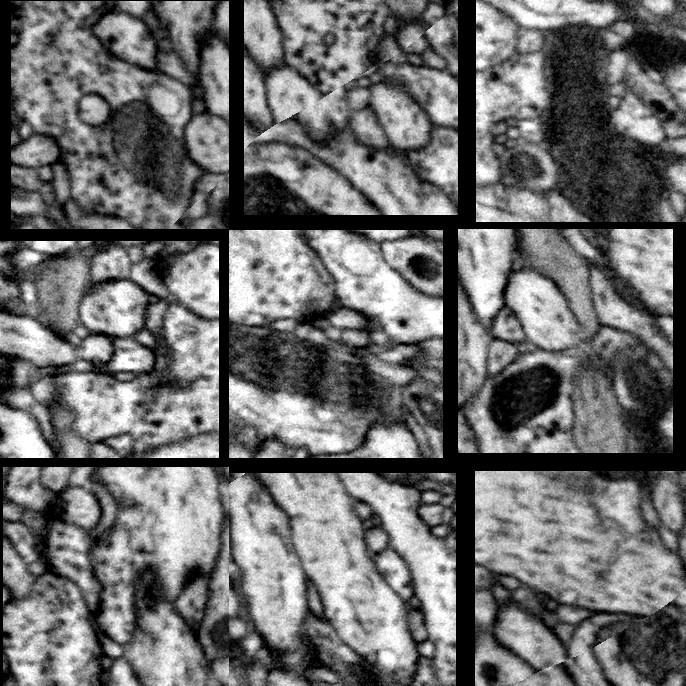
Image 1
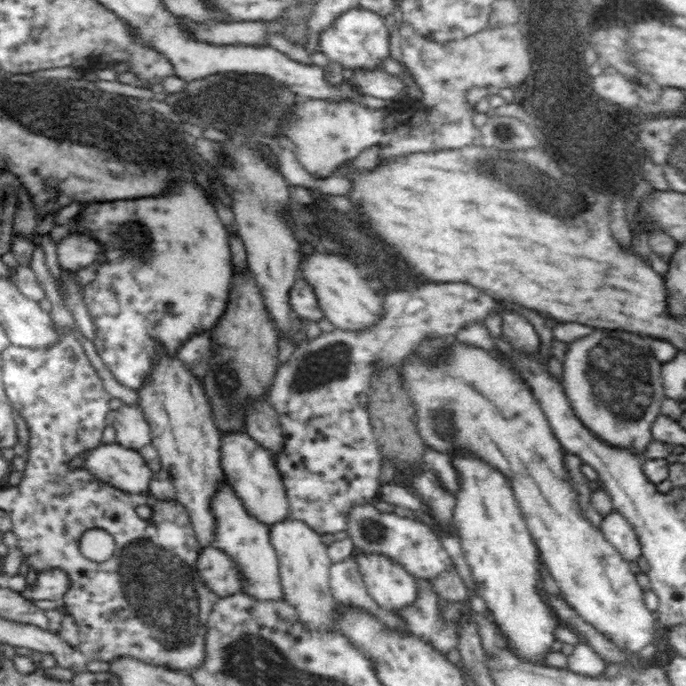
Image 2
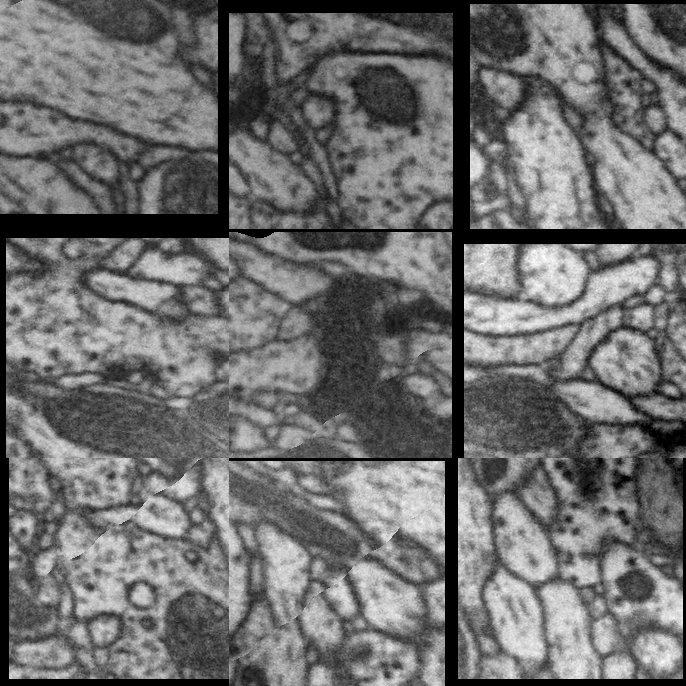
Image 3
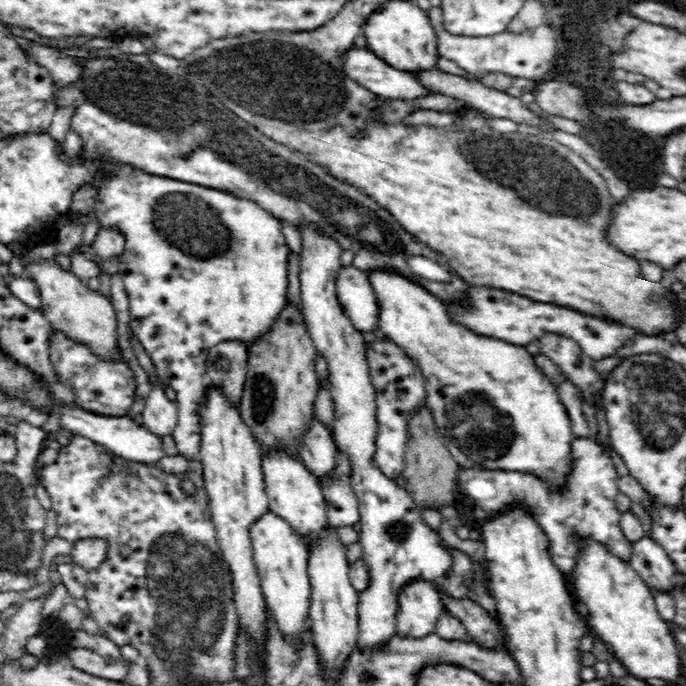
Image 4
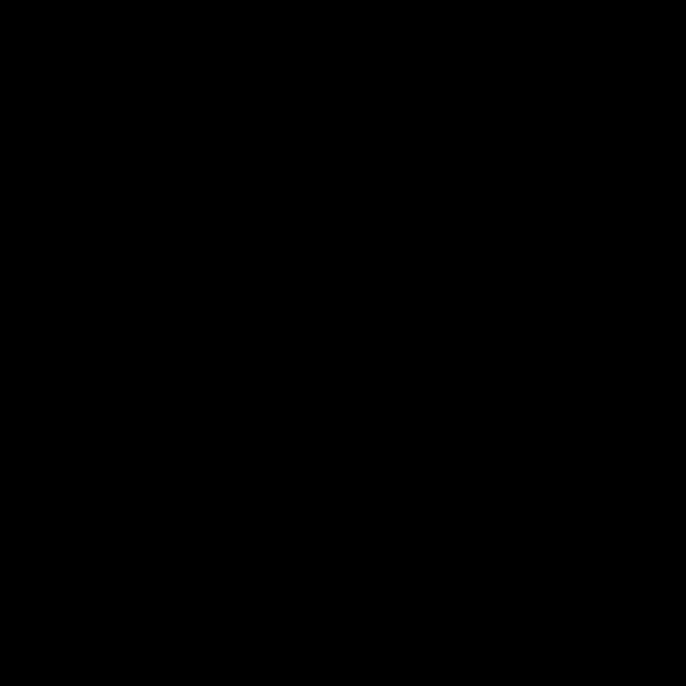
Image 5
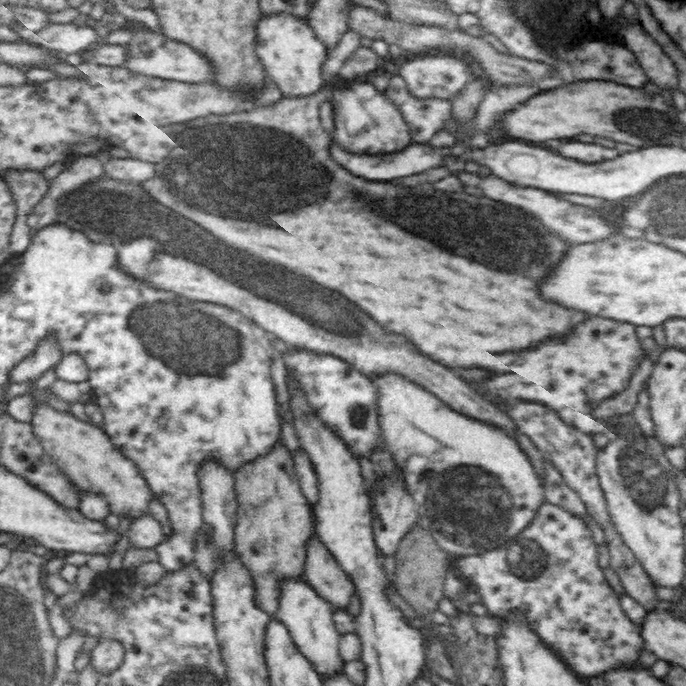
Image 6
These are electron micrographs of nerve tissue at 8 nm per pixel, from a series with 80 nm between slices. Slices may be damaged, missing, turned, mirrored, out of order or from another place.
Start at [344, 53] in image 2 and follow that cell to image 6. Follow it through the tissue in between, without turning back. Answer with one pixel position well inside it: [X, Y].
[367, 122]

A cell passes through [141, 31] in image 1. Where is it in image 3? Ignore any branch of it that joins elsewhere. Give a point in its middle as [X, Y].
[154, 512]

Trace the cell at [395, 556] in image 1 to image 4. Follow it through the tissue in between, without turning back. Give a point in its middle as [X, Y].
[650, 561]

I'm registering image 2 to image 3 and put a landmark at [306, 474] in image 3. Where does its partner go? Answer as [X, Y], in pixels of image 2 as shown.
[294, 172]

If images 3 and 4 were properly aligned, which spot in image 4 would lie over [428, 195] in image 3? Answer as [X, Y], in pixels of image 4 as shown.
[220, 321]

